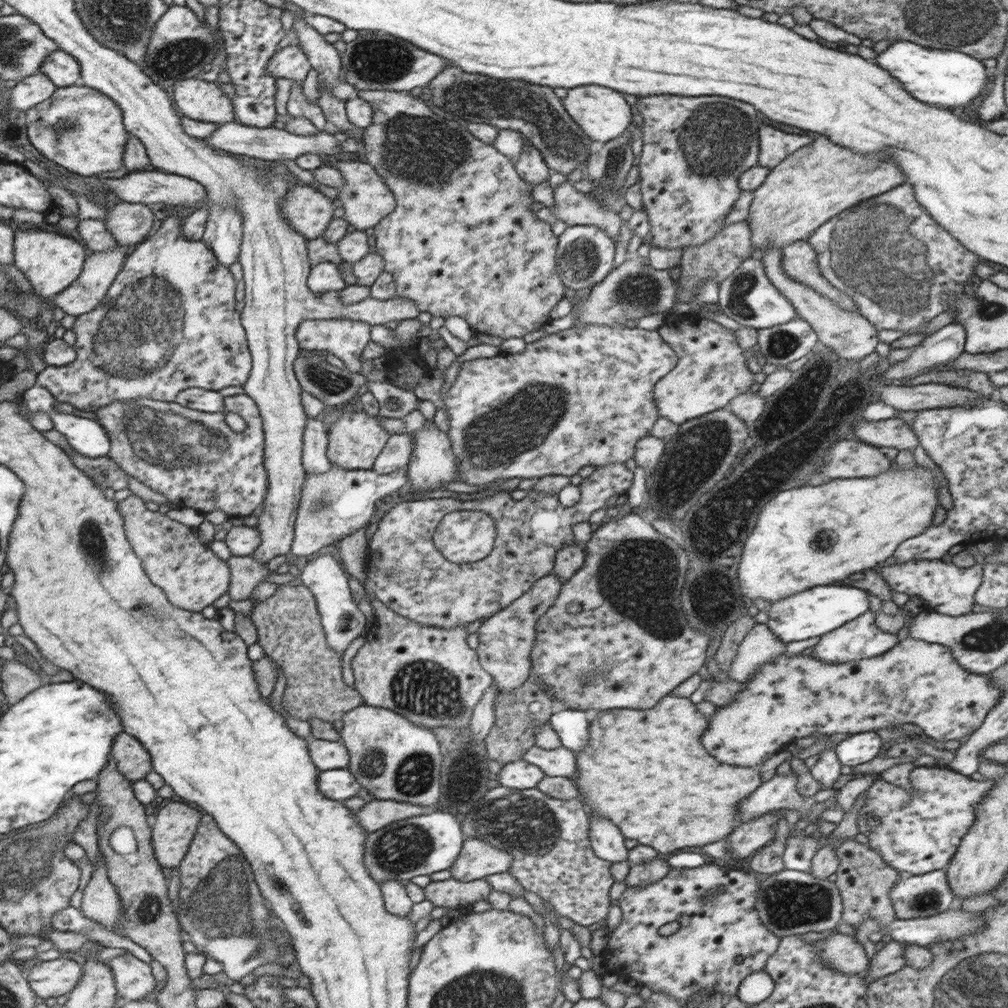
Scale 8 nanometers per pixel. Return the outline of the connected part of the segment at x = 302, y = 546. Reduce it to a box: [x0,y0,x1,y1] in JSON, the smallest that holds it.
[291,465,408,558]

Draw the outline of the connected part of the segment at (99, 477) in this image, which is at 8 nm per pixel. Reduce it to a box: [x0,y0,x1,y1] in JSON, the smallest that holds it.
[70,449,128,491]

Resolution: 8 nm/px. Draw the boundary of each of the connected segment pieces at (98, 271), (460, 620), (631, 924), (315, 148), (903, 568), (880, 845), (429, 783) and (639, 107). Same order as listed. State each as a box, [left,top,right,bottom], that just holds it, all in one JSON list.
[[54,245,126,317],[366,463,633,629],[603,861,781,1007],[203,121,342,161],[879,559,986,616],[857,763,994,875],[340,704,442,806],[633,96,762,249]]

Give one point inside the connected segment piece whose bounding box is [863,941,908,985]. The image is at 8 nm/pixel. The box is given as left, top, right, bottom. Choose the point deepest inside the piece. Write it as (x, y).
(890, 959)

